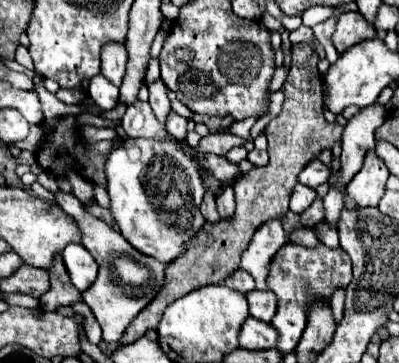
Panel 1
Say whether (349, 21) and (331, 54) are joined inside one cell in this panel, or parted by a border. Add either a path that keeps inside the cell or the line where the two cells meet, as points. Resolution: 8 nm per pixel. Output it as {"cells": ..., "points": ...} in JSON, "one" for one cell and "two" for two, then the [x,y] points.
{"cells":"two","points":[[339,18],[337,26],[335,27],[334,35],[332,36],[334,46],[336,47],[336,50],[338,51],[339,55]]}

